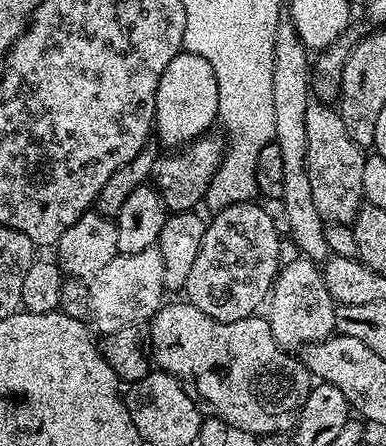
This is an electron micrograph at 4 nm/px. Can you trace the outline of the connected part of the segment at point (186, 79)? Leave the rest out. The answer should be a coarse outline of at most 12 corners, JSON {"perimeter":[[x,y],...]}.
{"perimeter":[[176,54],[158,80],[155,137],[183,148],[217,125],[210,60]]}

